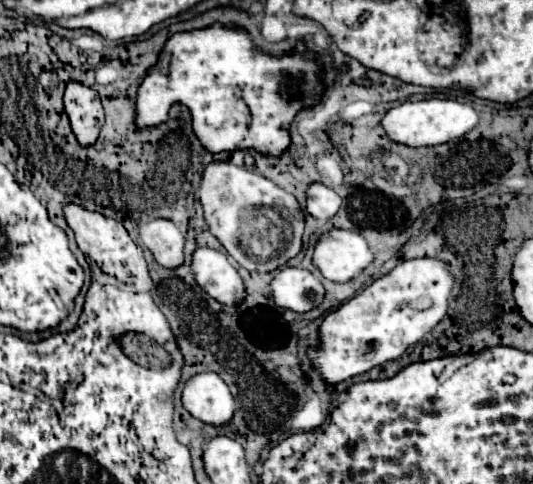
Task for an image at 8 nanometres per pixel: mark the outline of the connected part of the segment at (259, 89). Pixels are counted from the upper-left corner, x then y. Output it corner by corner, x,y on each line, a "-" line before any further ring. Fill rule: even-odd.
212,23
204,29
174,33
166,39
156,65
152,65
146,71
142,83
138,85
134,125
138,129
158,127
170,119
168,117
170,107
180,103
180,105
188,107
188,111
192,115
192,131
194,131
194,135
198,135
202,147
206,147
206,151
222,153
222,151
230,151
230,149
254,149
262,155
278,157
278,155
286,153
290,147
288,129
290,129
292,119
302,111
300,103
306,99
306,93
310,91
310,87
318,85
316,69
310,65
310,61
314,57
316,57
316,53
308,51
304,41
298,41
290,53
286,53
282,57
274,57
274,55
258,49
252,41
252,35
244,27
236,27
236,25
-
284,77
288,77
288,93
290,91
298,91
298,93
290,93
288,97
282,95

